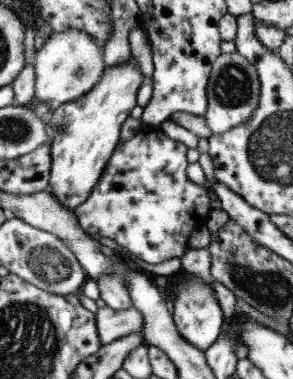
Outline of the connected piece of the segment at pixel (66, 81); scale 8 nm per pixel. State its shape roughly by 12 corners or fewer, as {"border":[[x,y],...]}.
{"border":[[84,32],[36,52],[34,102],[76,101],[102,79],[104,51]]}

